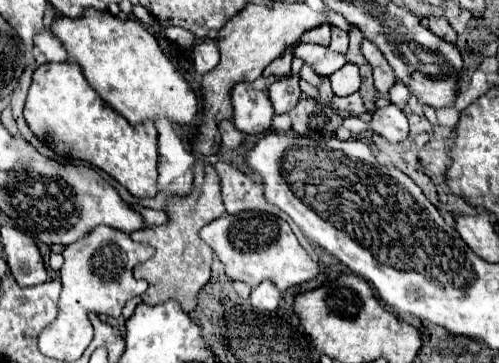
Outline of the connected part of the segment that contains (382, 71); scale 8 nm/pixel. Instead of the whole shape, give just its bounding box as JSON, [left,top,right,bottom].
[362,40,396,94]

